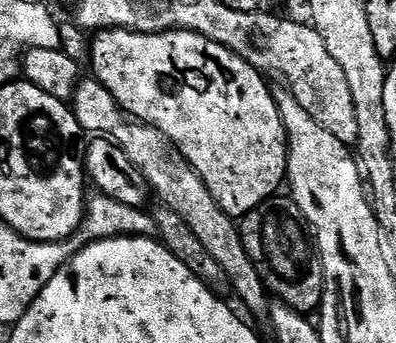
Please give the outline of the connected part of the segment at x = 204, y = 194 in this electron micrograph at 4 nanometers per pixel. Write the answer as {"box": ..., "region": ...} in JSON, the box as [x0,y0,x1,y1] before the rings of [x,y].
{"box":[72,78,272,320],"region":[[[79,78],[72,110],[83,132],[94,137],[105,137],[122,150],[124,157],[128,157],[128,161],[132,161],[132,165],[144,177],[147,188],[162,198],[161,206],[177,213],[188,224],[188,229],[192,229],[194,239],[202,246],[205,258],[214,259],[213,266],[228,277],[230,291],[238,294],[239,301],[256,318],[269,320],[272,301],[256,265],[252,265],[252,257],[248,257],[248,249],[244,249],[242,232],[235,216],[224,213],[224,209],[216,205],[212,193],[208,193],[208,185],[198,176],[194,166],[182,156],[182,150],[164,133],[160,133],[160,129],[127,115],[116,97],[112,97],[112,93],[108,93],[108,89],[104,89],[104,85],[96,78]]]}

